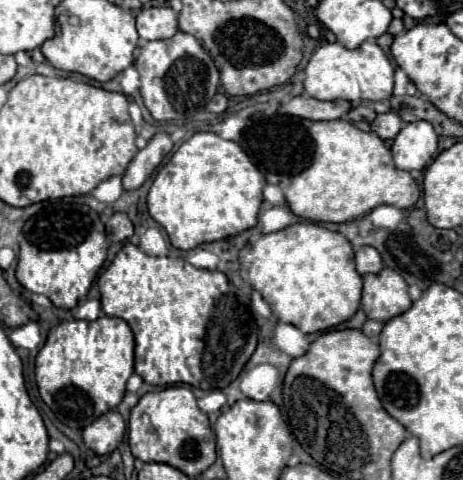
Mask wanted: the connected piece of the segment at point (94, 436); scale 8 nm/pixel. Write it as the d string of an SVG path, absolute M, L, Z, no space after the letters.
M110 410L84 428L84 442L96 454L110 454L122 442L124 432L126 432L124 418L120 416L118 410Z

